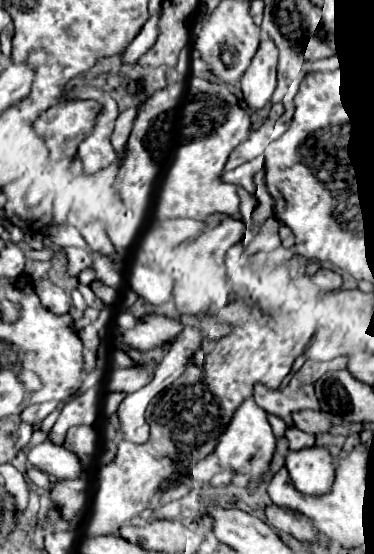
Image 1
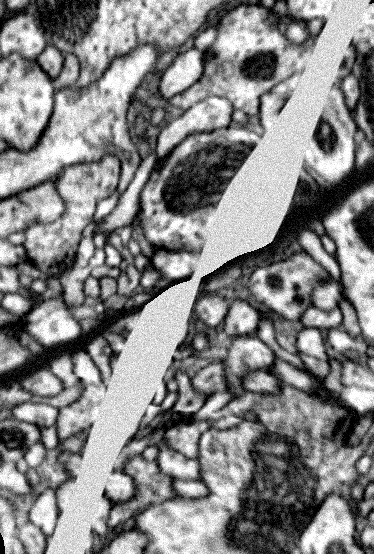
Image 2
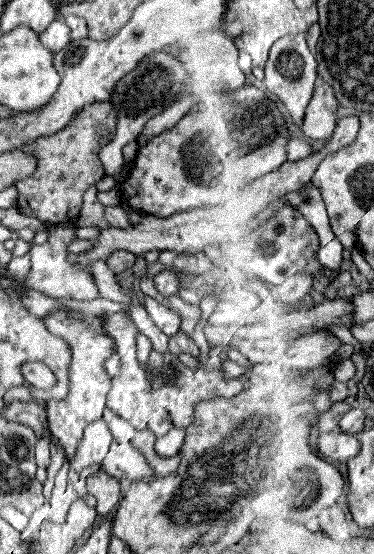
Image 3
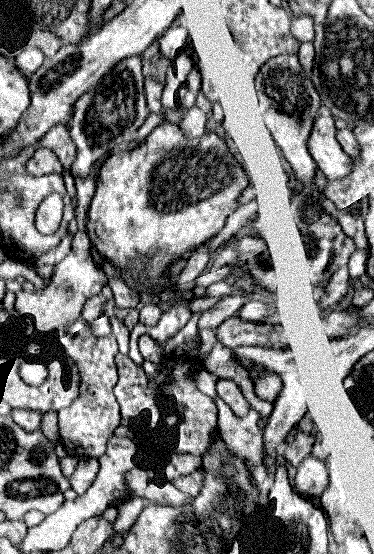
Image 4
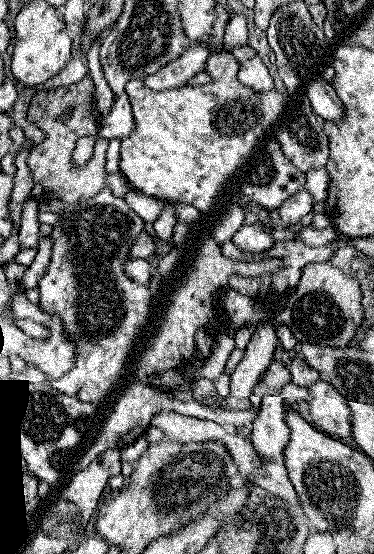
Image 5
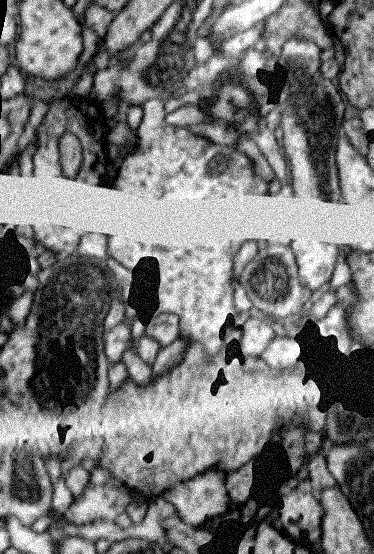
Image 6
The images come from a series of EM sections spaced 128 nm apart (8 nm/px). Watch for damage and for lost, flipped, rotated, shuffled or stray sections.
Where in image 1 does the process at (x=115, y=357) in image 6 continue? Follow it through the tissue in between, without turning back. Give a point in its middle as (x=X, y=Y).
(x=53, y=298)

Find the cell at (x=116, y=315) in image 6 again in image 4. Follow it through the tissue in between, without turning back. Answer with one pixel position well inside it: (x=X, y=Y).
(x=93, y=310)

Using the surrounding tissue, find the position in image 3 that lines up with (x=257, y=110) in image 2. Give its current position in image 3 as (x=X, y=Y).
(x=266, y=62)

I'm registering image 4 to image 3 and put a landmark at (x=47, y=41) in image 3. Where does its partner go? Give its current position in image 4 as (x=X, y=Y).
(x=17, y=66)

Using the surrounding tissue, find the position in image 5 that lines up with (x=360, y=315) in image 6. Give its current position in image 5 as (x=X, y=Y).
(x=354, y=198)

